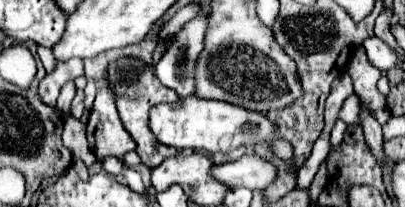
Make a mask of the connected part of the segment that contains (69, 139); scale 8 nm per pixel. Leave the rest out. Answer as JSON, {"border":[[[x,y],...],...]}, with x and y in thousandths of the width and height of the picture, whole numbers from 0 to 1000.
{"border":[[[173,560],[158,580],[158,647],[153,647],[153,676],[158,676],[158,705],[188,754],[188,763],[202,763],[212,802],[227,802],[237,792],[237,763],[217,705],[217,676],[212,676],[212,599],[198,589],[193,570]]]}

